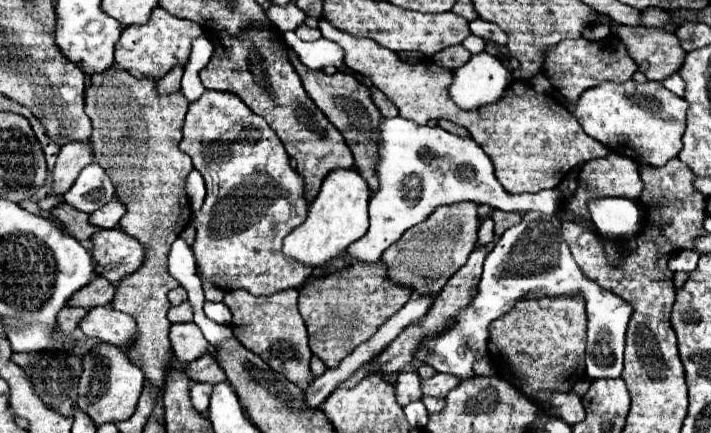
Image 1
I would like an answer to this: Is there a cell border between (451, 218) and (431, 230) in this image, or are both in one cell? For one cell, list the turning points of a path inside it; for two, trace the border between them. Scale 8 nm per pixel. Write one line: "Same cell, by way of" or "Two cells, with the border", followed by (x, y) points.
Same cell, by way of (441, 225)

